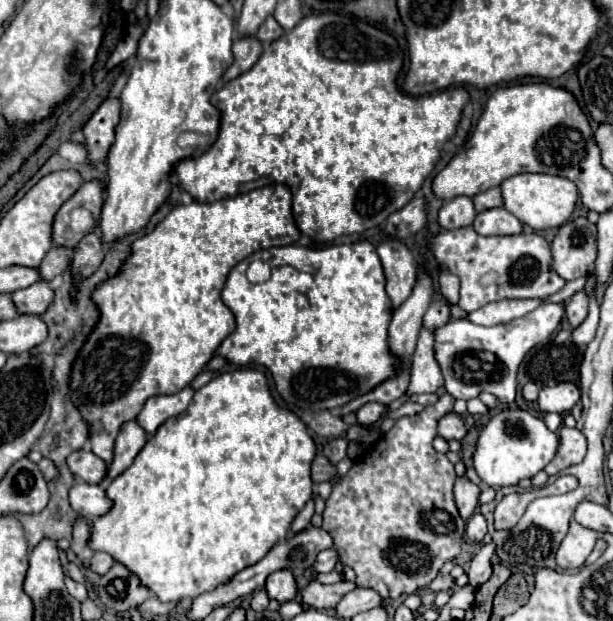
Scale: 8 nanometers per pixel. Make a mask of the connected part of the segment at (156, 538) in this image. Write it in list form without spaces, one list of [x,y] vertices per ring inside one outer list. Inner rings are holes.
[[[239,368],[233,372],[219,374],[209,384],[205,384],[203,388],[199,388],[195,392],[189,408],[183,414],[163,422],[159,426],[159,430],[155,432],[155,436],[147,440],[147,444],[137,454],[133,464],[109,484],[107,498],[113,500],[113,506],[107,514],[97,516],[93,520],[87,546],[93,550],[103,550],[103,552],[111,554],[115,562],[123,564],[131,574],[135,574],[141,580],[141,584],[147,590],[151,590],[161,602],[179,602],[187,596],[197,598],[203,592],[213,592],[217,586],[227,584],[243,568],[257,564],[281,538],[287,536],[293,518],[305,506],[305,502],[313,496],[313,482],[309,476],[313,458],[315,458],[315,444],[313,444],[313,438],[309,436],[305,424],[293,412],[283,410],[275,404],[263,372],[259,372],[255,368]]]

